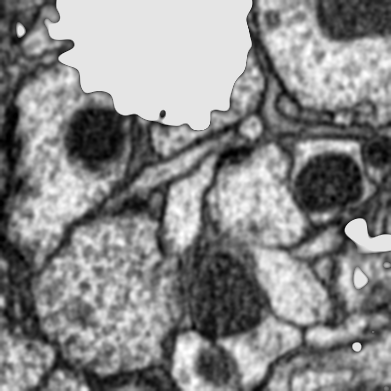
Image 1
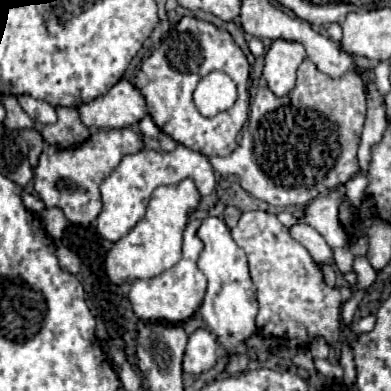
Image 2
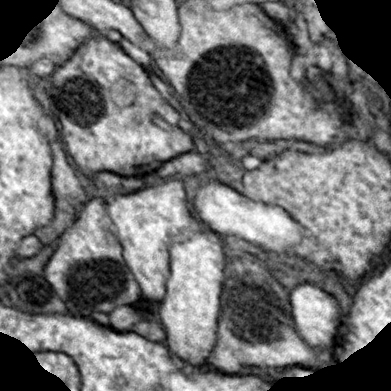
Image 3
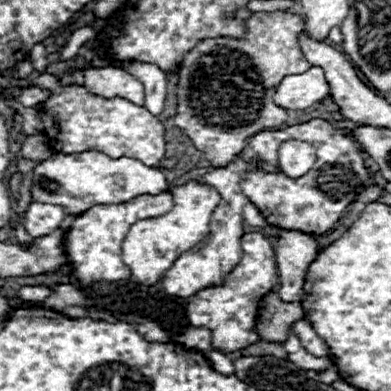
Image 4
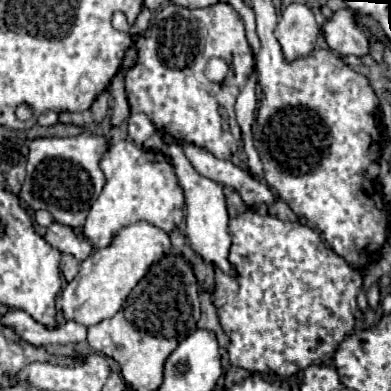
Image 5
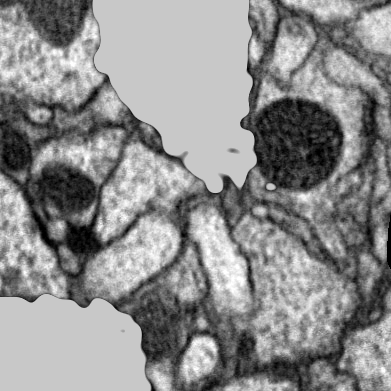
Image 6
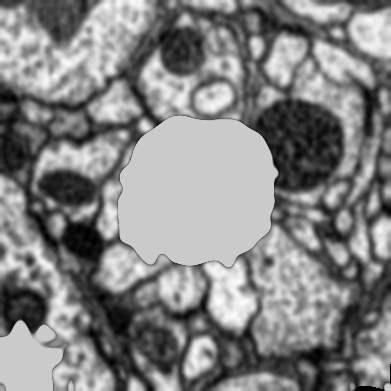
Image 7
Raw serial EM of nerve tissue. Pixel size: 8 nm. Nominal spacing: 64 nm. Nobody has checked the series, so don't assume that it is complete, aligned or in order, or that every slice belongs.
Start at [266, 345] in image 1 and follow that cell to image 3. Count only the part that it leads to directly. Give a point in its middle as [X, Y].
[256, 327]

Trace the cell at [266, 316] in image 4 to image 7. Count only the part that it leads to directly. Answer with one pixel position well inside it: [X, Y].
[70, 122]

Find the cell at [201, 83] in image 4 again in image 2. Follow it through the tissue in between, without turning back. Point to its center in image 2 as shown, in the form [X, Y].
[294, 147]

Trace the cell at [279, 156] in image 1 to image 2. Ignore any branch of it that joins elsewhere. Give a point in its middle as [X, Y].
[125, 194]

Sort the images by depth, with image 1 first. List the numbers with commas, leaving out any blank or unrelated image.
1, 5, 3, 6, 7, 2, 4

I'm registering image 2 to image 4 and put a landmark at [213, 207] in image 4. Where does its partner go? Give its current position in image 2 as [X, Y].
[181, 179]

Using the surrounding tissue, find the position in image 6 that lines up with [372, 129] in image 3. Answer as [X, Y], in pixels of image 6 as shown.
[368, 271]

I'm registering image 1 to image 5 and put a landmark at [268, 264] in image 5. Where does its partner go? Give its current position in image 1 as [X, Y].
[122, 264]

